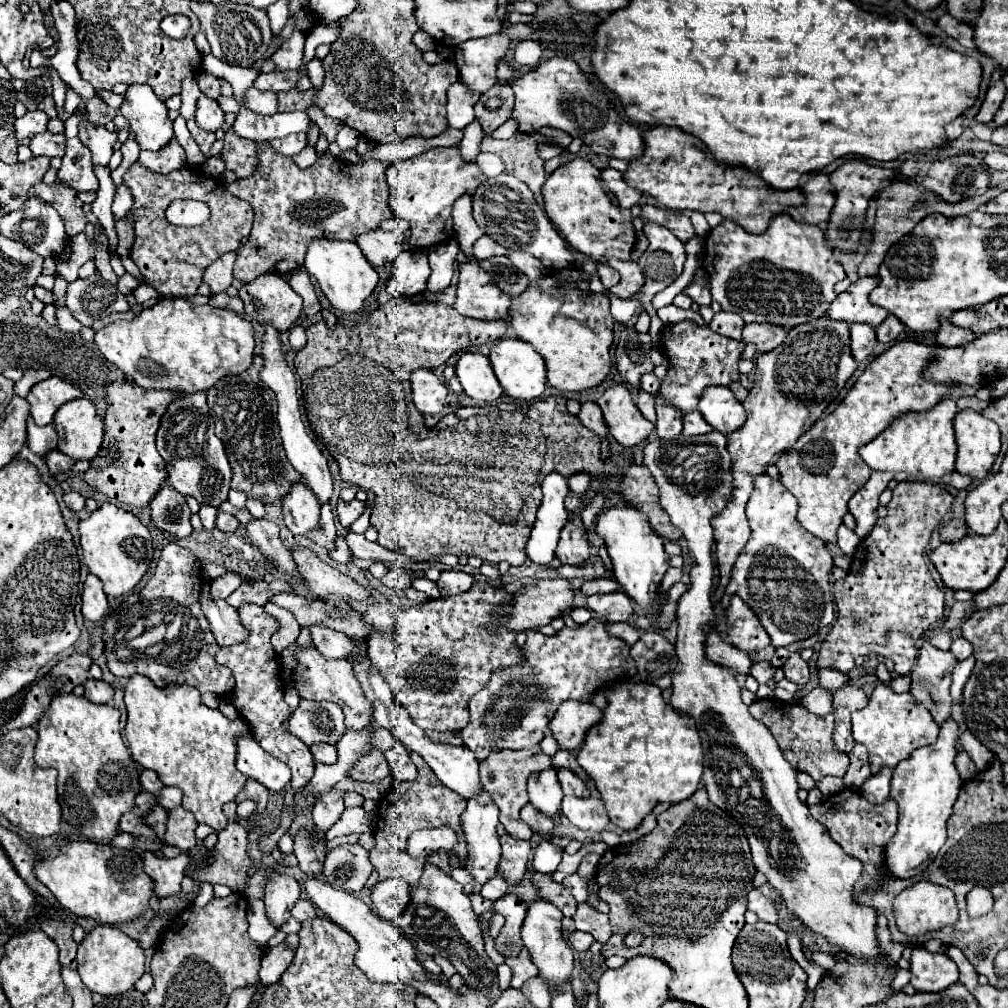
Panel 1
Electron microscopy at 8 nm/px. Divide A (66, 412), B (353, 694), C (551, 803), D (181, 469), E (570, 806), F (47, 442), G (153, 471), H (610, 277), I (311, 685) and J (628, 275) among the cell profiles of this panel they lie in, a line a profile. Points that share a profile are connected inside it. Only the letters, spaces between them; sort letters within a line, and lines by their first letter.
A
B I
C
D
E
F
G
H
J

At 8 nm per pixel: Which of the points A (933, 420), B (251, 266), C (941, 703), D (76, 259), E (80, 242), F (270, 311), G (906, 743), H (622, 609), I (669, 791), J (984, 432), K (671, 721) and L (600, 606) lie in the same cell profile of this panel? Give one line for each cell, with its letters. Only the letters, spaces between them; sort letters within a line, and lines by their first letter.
A
B
C
D E
F
G
H L
I K
J

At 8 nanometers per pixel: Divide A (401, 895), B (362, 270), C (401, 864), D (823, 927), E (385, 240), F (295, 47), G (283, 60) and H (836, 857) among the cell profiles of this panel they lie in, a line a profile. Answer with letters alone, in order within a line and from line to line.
A
B
C
D H
E
F G

